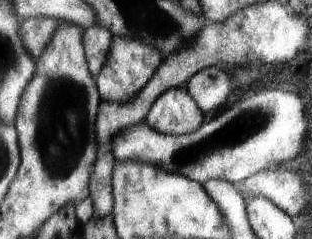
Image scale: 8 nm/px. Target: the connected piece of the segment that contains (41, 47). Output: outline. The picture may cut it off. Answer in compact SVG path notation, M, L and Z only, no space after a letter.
M37 16L30 17L22 23L22 37L28 47L28 52L37 60L41 57L54 35L65 22L54 17Z

